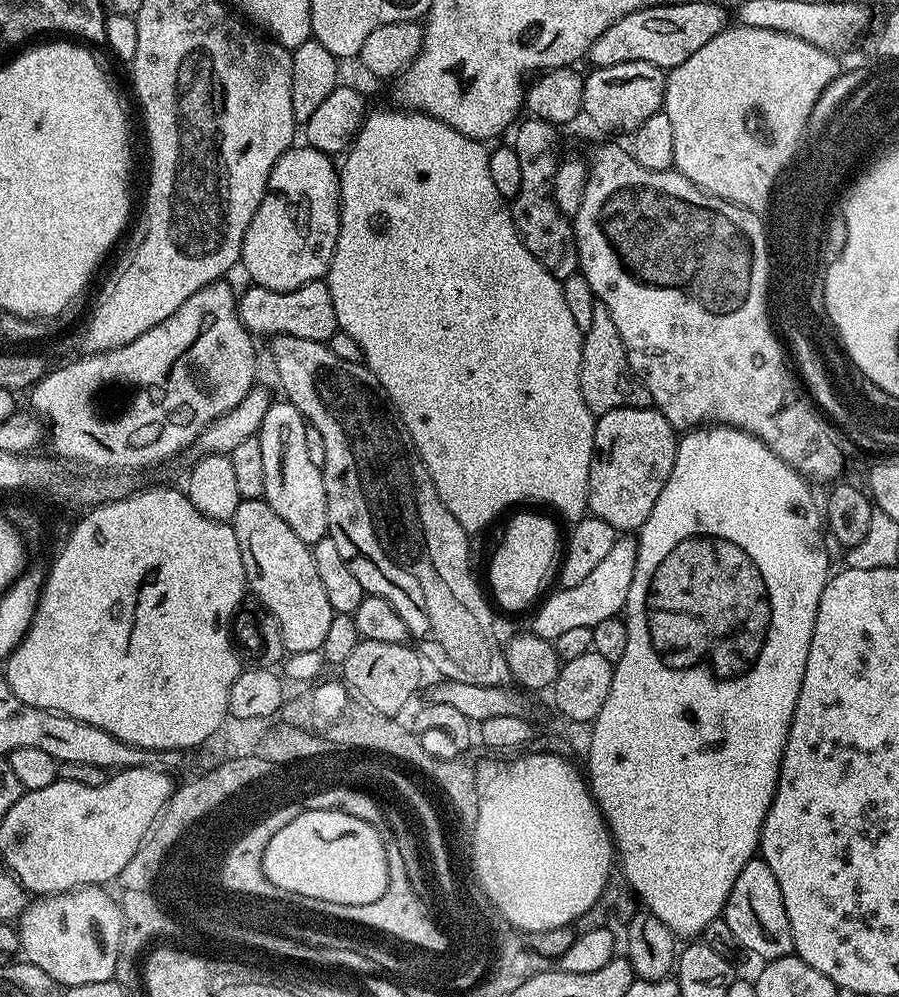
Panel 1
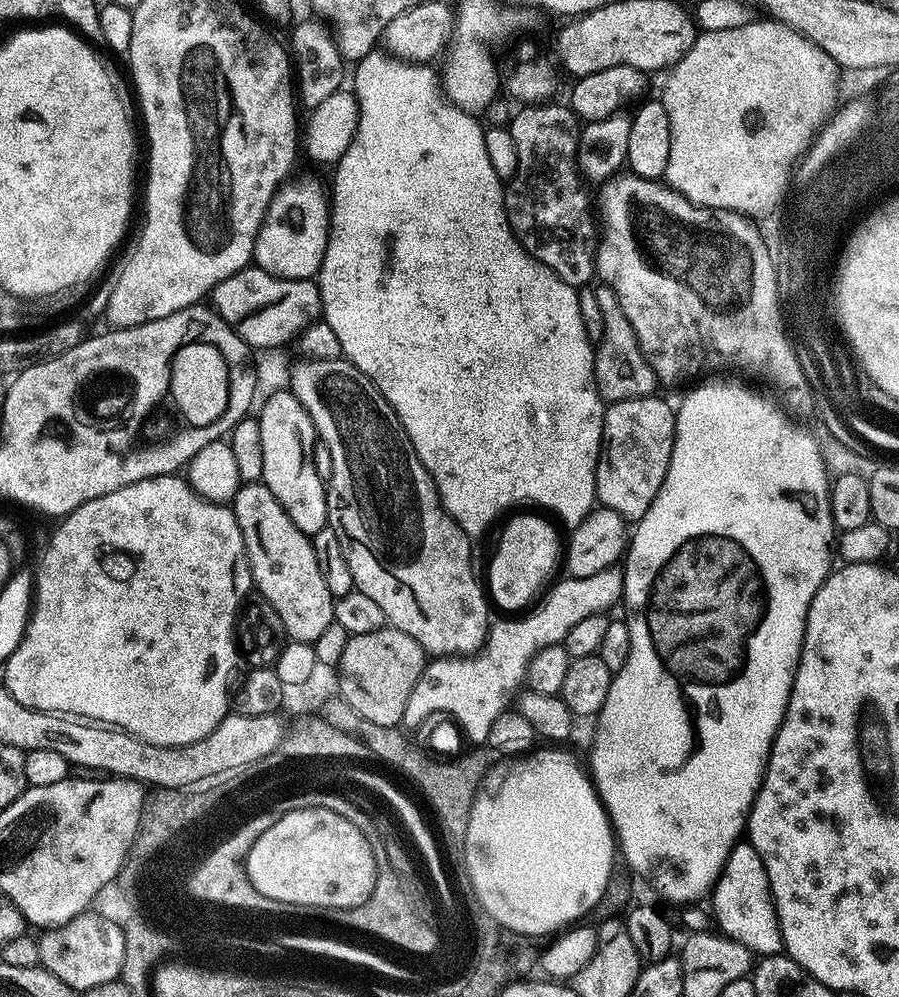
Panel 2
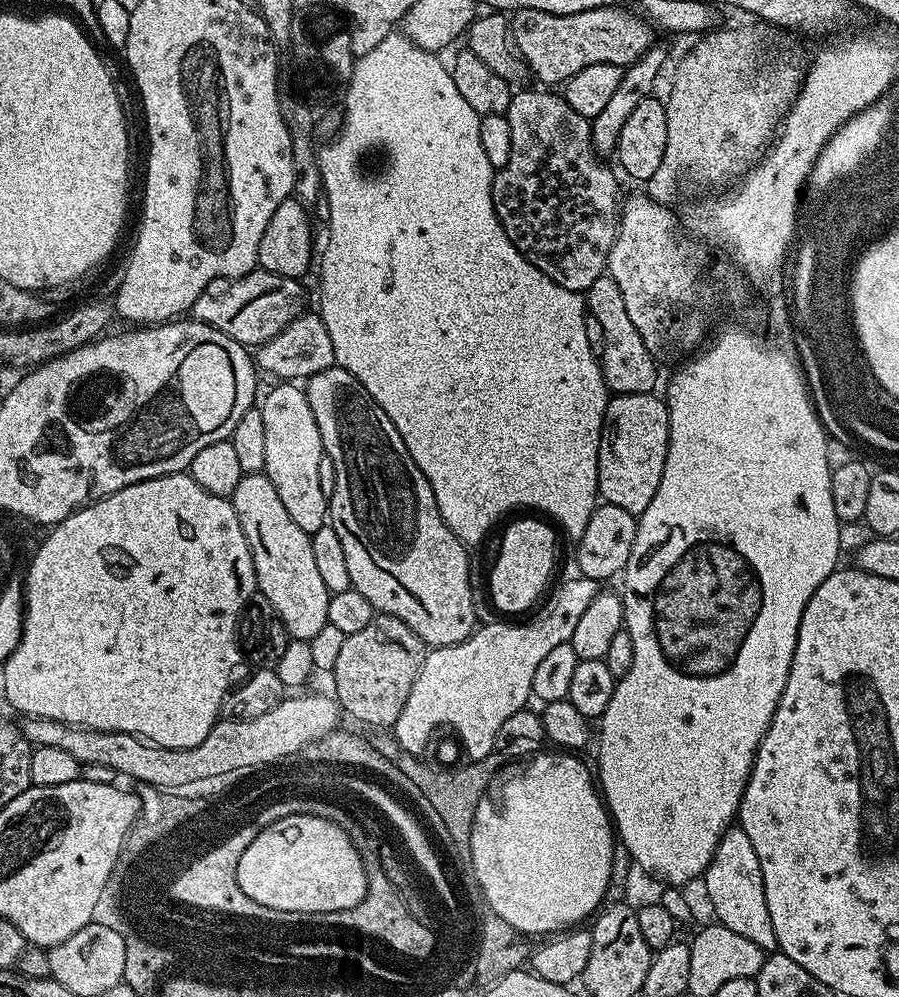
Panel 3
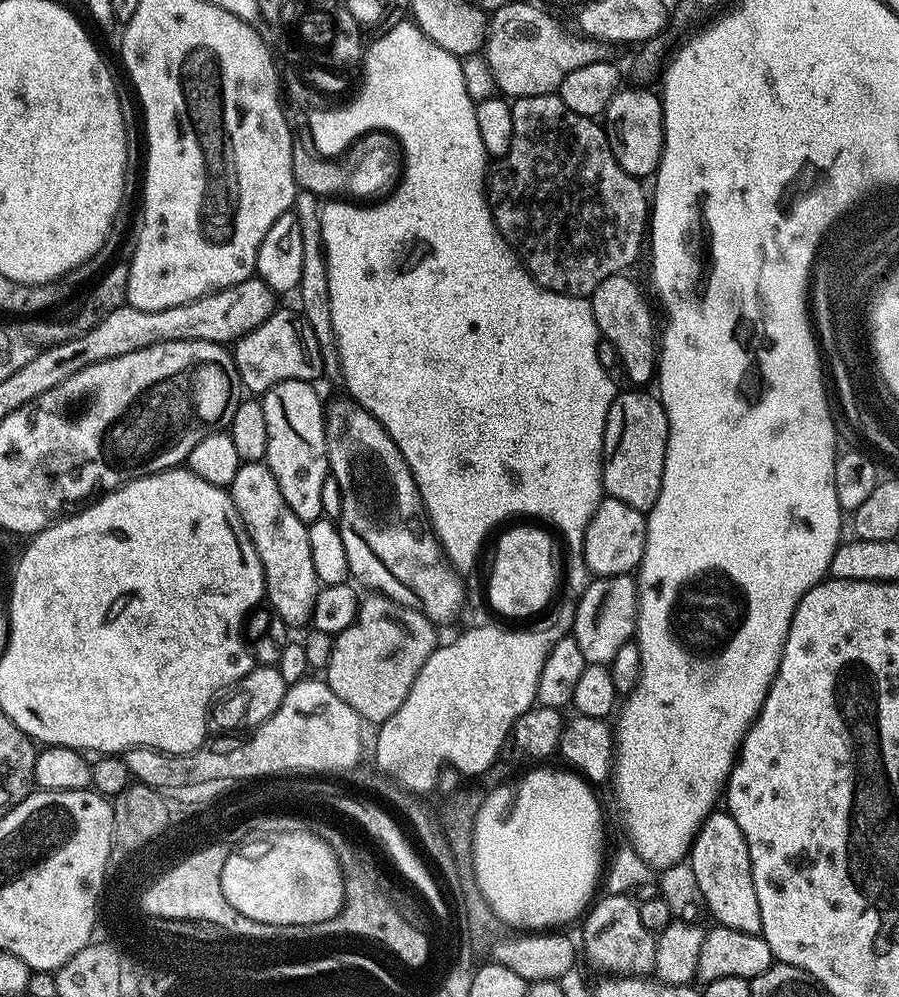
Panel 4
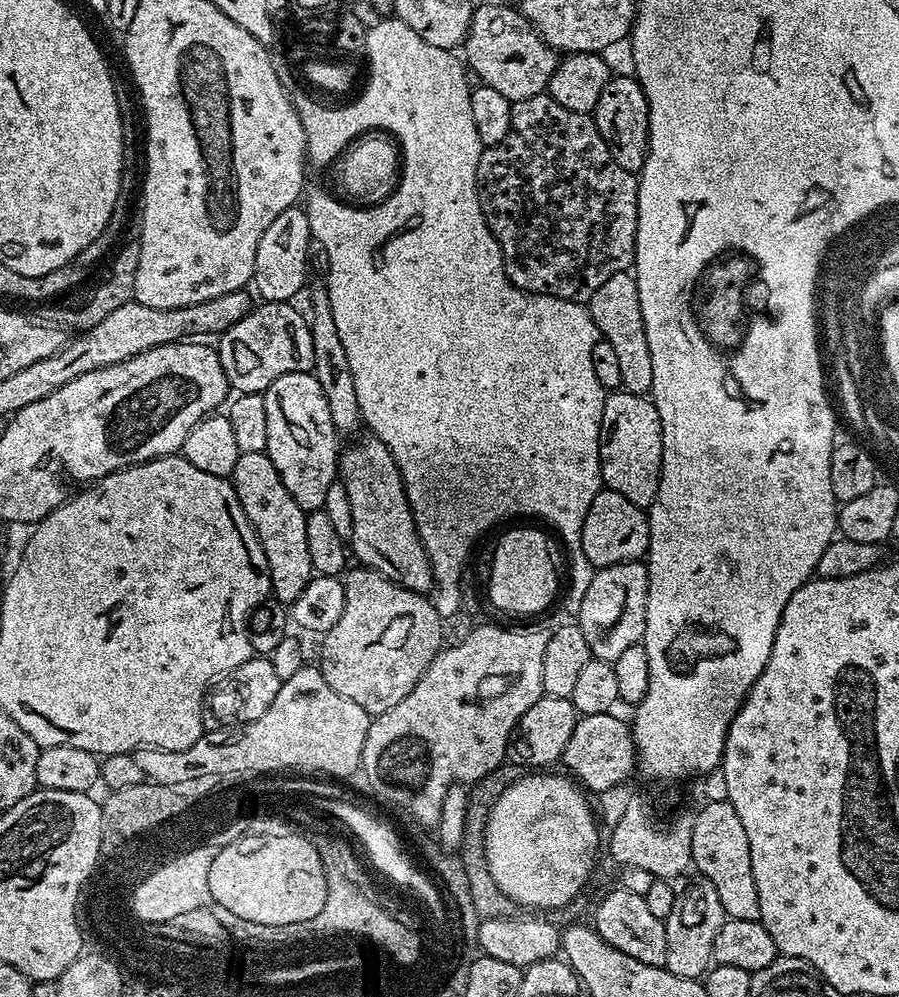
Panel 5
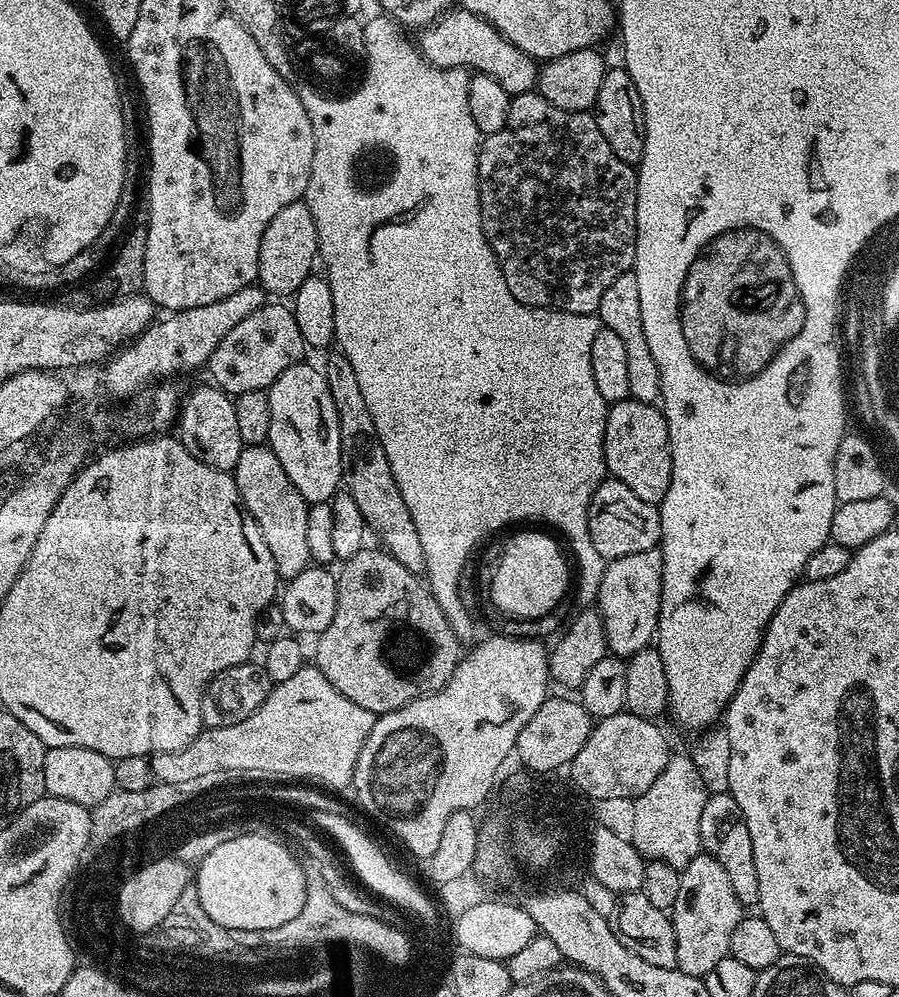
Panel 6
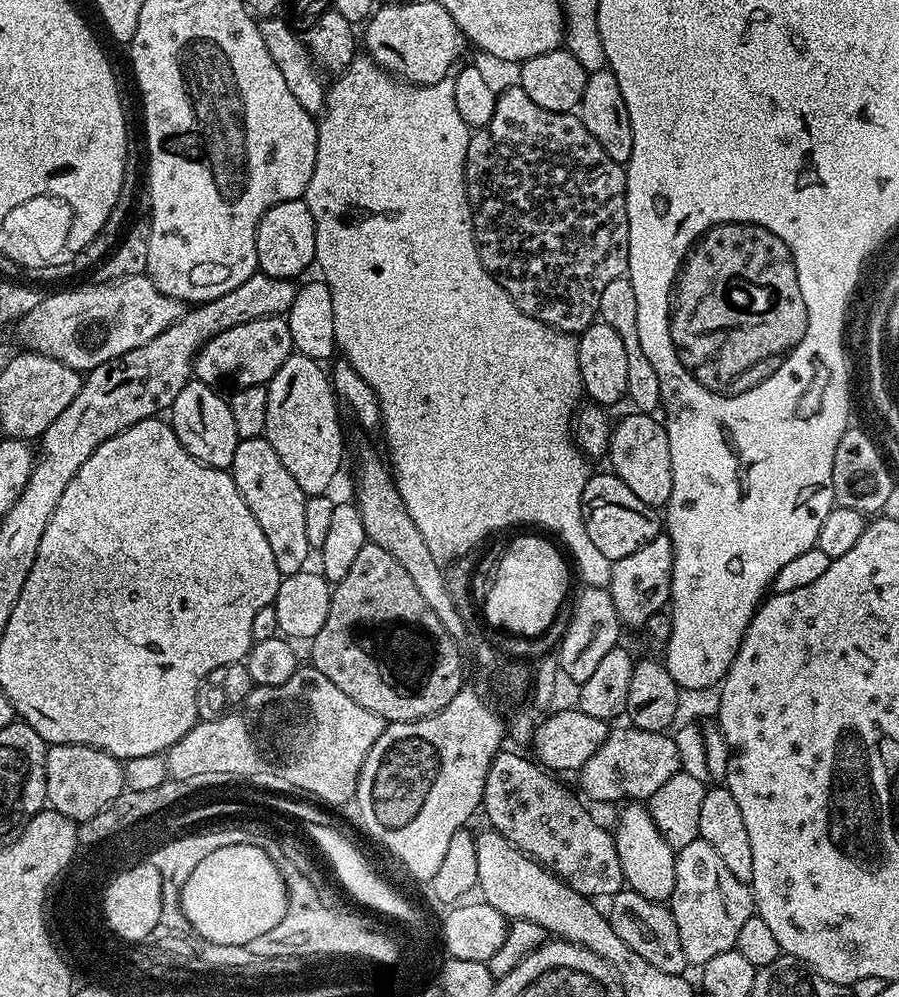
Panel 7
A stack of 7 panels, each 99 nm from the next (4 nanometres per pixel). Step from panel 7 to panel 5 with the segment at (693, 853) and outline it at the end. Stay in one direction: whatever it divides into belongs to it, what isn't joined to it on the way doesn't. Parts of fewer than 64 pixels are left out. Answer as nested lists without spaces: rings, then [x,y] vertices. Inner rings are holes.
[[[696,878],[696,881],[682,892],[677,899],[676,909],[664,921],[666,930],[664,967],[668,972],[691,980],[703,977],[713,963],[714,938],[718,938],[718,930],[722,930],[725,919],[722,902],[718,902],[718,890],[714,890],[714,886],[710,886],[708,880]]]

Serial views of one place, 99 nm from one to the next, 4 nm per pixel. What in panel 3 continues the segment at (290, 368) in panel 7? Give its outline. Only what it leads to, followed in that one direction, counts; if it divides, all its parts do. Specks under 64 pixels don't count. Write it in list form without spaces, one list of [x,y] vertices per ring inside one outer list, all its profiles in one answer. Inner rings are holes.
[[[280,382],[264,396],[264,404],[259,405],[262,422],[266,425],[266,462],[264,475],[274,482],[274,490],[278,490],[278,498],[282,498],[282,506],[294,518],[297,526],[309,534],[325,527],[328,520],[328,497],[322,494],[322,482],[318,478],[318,465],[324,457],[322,438],[318,434],[318,422],[314,422],[314,414],[310,410],[305,389],[292,382]]]

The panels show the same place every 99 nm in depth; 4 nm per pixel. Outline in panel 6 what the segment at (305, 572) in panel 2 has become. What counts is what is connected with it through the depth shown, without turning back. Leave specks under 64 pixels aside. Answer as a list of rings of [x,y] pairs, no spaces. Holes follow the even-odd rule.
[[[267,444],[245,446],[242,454],[238,454],[234,475],[238,494],[258,526],[258,530],[262,534],[262,542],[266,542],[266,550],[270,550],[270,558],[274,558],[277,577],[281,581],[287,582],[298,574],[302,574],[302,570],[306,570],[313,563],[310,554],[310,541],[306,539],[306,518],[310,505],[302,498],[302,494],[298,494],[298,490],[294,490],[294,482],[290,482],[286,470],[282,470],[282,462],[278,462],[274,450]]]

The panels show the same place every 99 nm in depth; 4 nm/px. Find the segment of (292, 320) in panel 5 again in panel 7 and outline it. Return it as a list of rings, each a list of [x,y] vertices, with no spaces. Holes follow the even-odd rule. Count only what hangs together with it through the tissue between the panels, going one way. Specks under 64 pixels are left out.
[[[283,315],[254,318],[254,322],[242,322],[242,326],[234,326],[205,344],[196,358],[194,376],[203,384],[213,386],[219,385],[219,380],[233,380],[233,385],[242,388],[267,385],[293,352],[290,326]]]

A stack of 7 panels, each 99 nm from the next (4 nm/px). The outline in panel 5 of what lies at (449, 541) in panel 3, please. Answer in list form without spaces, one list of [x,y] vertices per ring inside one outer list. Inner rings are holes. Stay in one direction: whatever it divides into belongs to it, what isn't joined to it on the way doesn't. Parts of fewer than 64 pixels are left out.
[[[364,434],[356,442],[356,448],[348,448],[345,452],[343,449],[338,456],[338,480],[346,486],[346,494],[350,497],[351,555],[355,559],[357,556],[363,567],[373,568],[406,590],[431,593],[434,587],[432,567],[416,532],[416,519],[404,489],[402,474],[390,450],[379,438]]]

